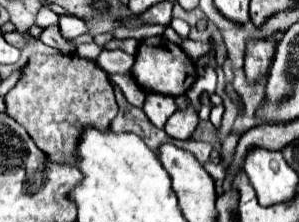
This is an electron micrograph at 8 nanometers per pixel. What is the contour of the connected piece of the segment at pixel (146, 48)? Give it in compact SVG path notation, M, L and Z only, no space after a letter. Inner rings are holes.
M149 37L139 43L135 65L131 67L131 75L137 81L137 85L145 91L177 97L177 95L185 95L187 89L195 83L197 69L195 63L185 55L185 51L179 45L169 43L165 37Z

